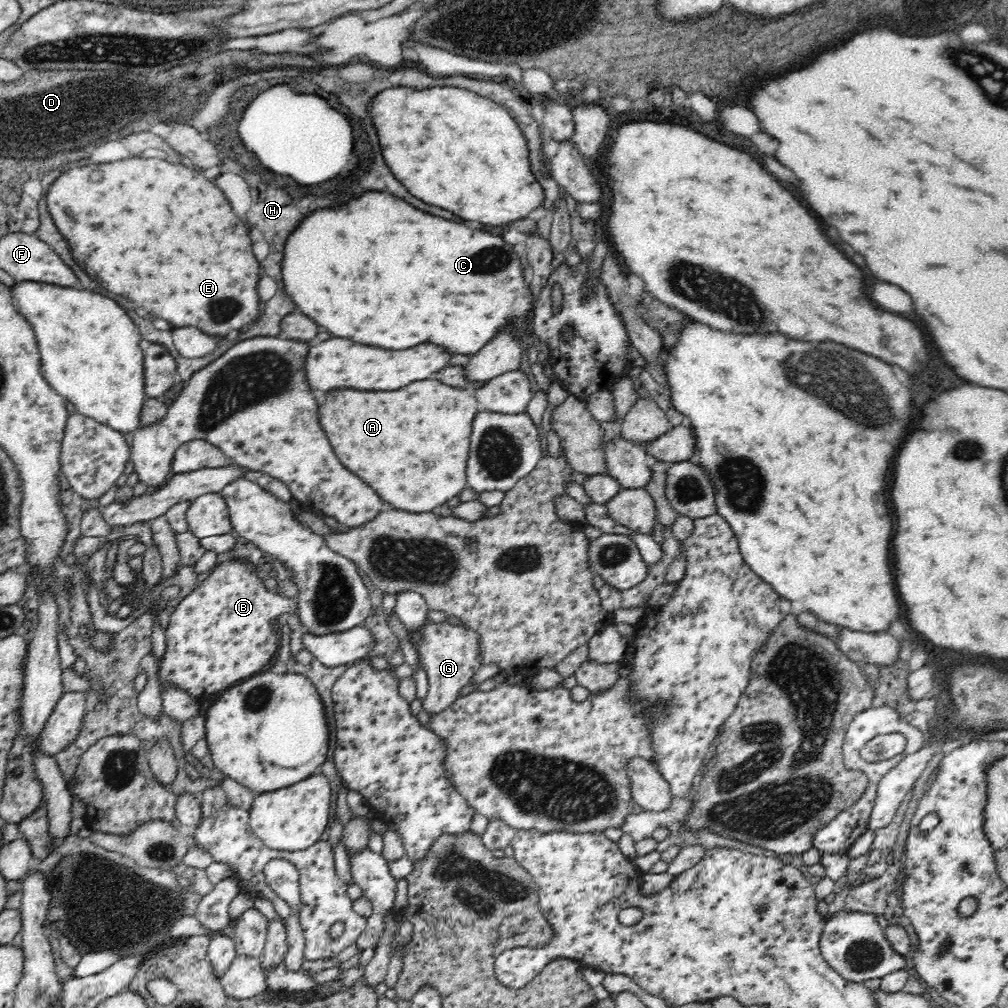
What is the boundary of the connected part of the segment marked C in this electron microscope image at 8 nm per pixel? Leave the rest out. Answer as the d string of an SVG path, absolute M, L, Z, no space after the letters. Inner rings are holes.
M364 192L358 198L352 198L348 204L338 206L338 208L324 208L324 210L316 210L314 218L310 216L306 220L306 224L302 226L302 220L298 226L293 226L288 234L284 244L284 256L282 256L282 282L284 290L288 292L288 296L294 300L294 304L308 316L312 318L316 324L324 326L328 332L332 332L334 336L340 338L350 338L354 342L366 342L370 346L380 346L386 350L404 350L408 346L416 346L422 342L434 342L438 346L444 346L446 350L454 352L454 354L476 354L488 340L492 340L496 336L498 330L502 330L508 322L517 324L517 333L524 336L524 322L530 311L534 311L534 302L530 289L528 289L528 281L522 275L522 256L519 250L506 243L498 235L494 235L490 229L470 230L458 222L450 222L432 214L426 214L414 206L408 206L406 202L402 202L400 198L386 194L386 192Z

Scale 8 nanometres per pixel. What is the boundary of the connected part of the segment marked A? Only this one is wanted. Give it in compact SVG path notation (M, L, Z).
M422 380L392 392L334 390L326 394L326 402L320 406L318 414L320 426L324 426L324 432L342 466L364 478L364 482L380 492L378 496L392 504L392 508L414 514L430 514L438 509L436 506L466 488L470 432L478 410L473 390L446 386L439 380Z

